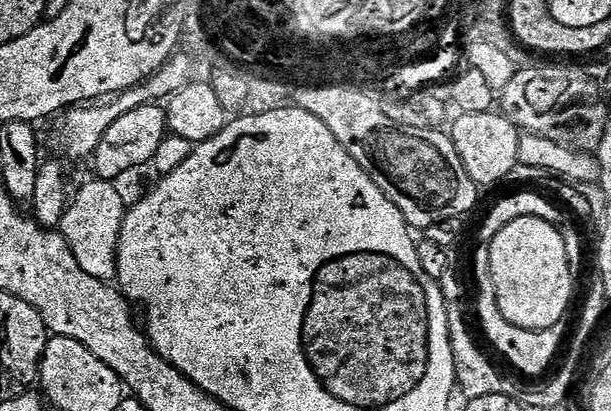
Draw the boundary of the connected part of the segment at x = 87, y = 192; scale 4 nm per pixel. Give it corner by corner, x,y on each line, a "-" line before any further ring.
93,181
84,183
78,195
69,199
60,233
68,240
76,256
76,264
80,264
88,276
96,276
96,280
101,282
113,283
118,277
118,241
120,228
126,219
128,202
122,199
113,181

